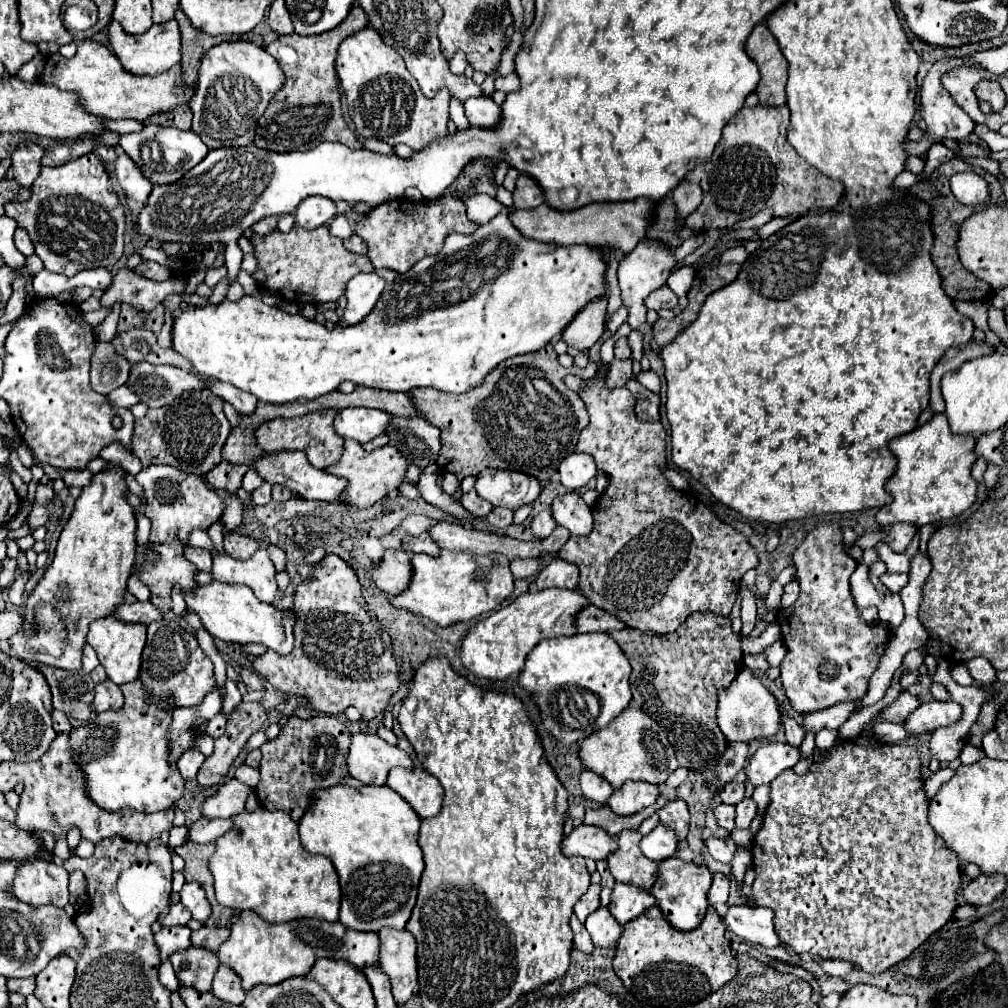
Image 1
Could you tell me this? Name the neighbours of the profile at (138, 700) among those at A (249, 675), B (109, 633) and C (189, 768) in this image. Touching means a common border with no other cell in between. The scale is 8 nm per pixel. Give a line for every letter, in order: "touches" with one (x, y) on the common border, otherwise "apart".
A: apart
B: touches (129, 681)
C: touches (179, 771)

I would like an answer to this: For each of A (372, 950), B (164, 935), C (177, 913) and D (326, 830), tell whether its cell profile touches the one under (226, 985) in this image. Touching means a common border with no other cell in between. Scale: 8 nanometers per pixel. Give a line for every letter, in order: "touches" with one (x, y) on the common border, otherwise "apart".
A: touches (236, 974)
B: apart
C: apart
D: apart

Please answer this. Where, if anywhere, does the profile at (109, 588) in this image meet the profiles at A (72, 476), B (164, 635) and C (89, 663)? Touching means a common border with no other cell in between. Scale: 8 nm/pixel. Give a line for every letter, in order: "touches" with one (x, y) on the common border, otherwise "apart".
A: touches (88, 483)
B: apart
C: touches (81, 655)

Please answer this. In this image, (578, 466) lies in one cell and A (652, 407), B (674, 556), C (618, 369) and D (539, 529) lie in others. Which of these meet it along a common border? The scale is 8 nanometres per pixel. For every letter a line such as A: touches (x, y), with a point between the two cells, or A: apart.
A: apart
B: touches (590, 454)
C: apart
D: apart

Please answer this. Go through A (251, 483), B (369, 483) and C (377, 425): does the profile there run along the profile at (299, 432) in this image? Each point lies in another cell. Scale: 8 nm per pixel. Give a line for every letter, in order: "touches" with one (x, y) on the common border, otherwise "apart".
A: apart
B: touches (341, 456)
C: touches (335, 428)

